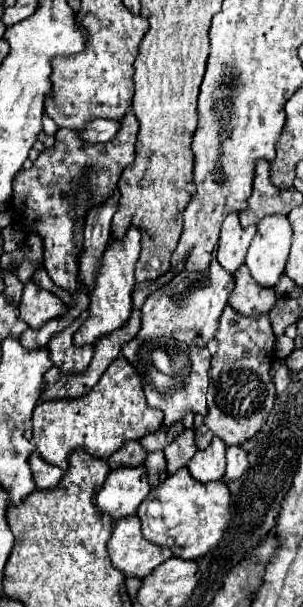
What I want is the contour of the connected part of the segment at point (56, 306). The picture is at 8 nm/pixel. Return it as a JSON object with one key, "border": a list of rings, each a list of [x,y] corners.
{"border":[[[28,282],[24,286],[22,304],[20,304],[20,318],[30,328],[40,330],[44,326],[44,322],[64,316],[66,310],[68,310],[66,304],[52,292],[38,288],[34,282]]]}

